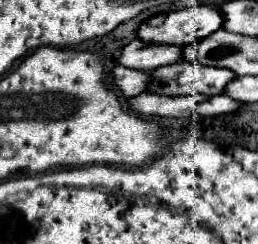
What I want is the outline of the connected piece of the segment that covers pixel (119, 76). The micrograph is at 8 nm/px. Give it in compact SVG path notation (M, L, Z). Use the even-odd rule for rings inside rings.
M121 65L113 67L111 71L113 75L113 83L115 87L123 93L123 97L135 97L139 93L145 91L145 81L149 81L149 73L145 71L133 71L133 69L125 69Z

